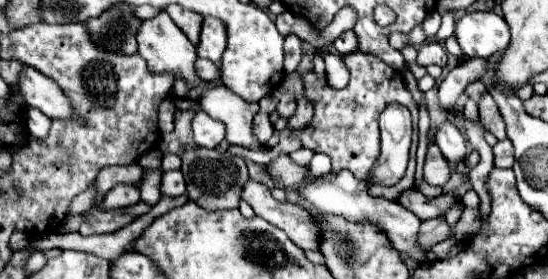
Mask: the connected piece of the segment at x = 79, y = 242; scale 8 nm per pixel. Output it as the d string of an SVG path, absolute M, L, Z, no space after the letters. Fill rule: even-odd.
M150 210L150 214L140 216L138 220L134 220L132 224L128 224L124 230L118 230L114 234L98 234L98 236L82 236L80 232L74 234L60 234L60 232L50 232L44 236L36 236L30 238L30 244L36 246L38 250L48 250L48 248L74 248L74 250L84 250L84 252L92 252L98 254L98 258L104 258L108 262L116 260L122 252L126 252L130 248L130 244L134 242L136 236L140 236L140 232L152 222L152 218L156 218L158 214L154 214L154 210Z

